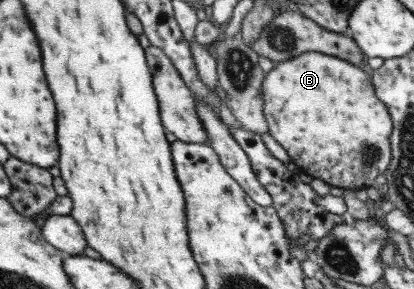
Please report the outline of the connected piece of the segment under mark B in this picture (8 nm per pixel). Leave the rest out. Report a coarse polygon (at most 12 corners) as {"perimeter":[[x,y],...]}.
{"perimeter":[[304,52],[261,92],[267,133],[322,184],[370,187],[392,124],[366,72]]}

